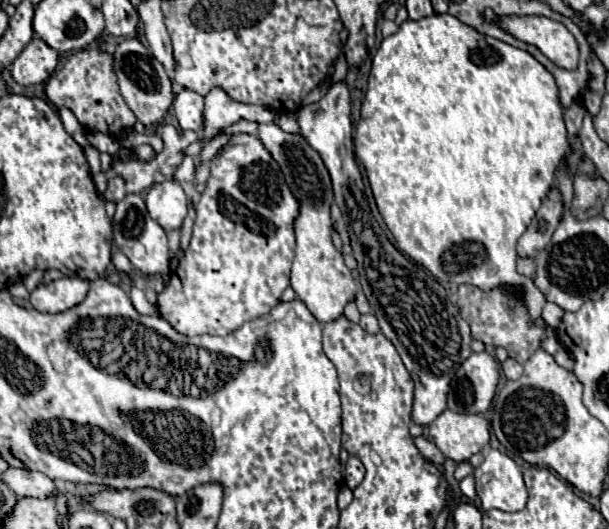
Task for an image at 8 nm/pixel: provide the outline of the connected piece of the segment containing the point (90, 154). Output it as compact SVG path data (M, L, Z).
M87 145L87 147L85 147L85 157L87 157L87 161L89 161L91 173L93 173L93 175L99 173L99 171L101 171L101 167L99 167L99 151L97 151L93 145Z

